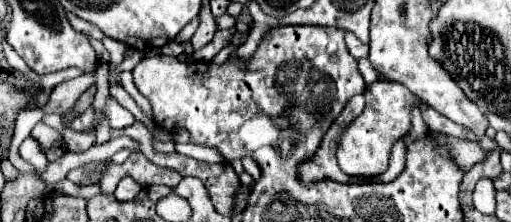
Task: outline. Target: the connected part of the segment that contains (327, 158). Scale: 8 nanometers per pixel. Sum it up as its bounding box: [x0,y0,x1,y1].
[297,94,365,183]

